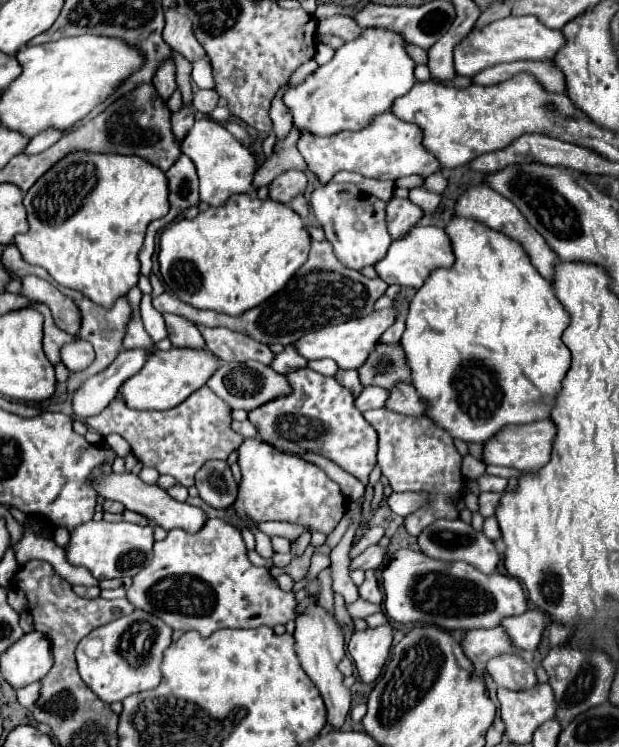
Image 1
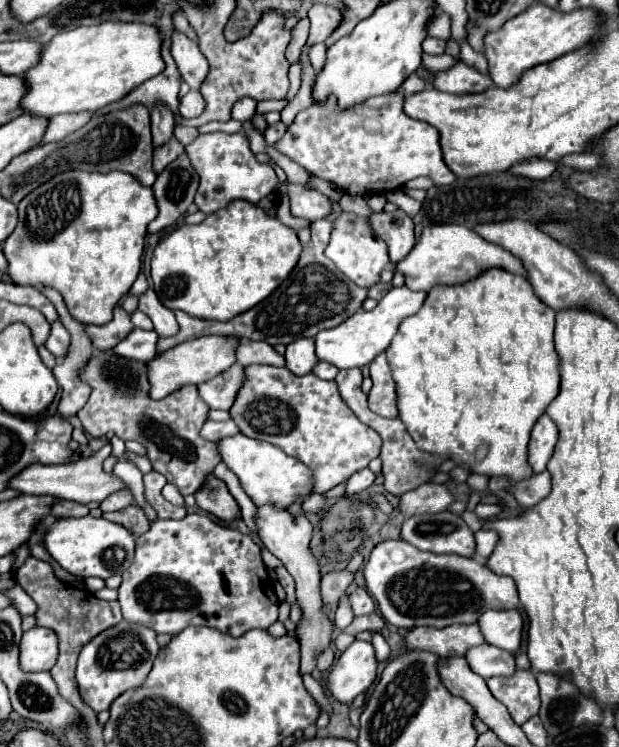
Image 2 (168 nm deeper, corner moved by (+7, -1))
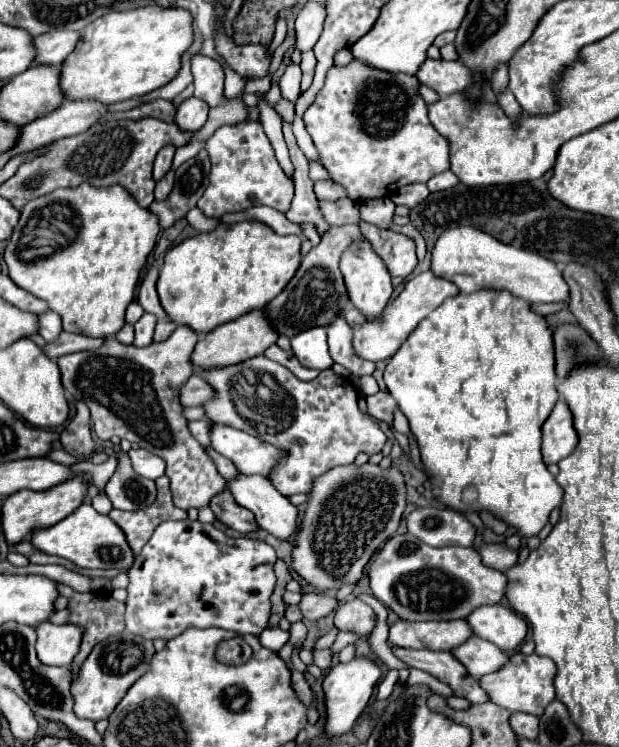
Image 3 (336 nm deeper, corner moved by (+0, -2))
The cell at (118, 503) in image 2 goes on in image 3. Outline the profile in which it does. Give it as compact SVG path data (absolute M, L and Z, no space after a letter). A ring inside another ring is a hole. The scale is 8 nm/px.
M123 452L115 474L105 486L105 494L111 498L113 508L139 510L139 508L147 508L149 504L153 504L153 500L157 498L157 488L153 480L139 476L131 468L131 460Z

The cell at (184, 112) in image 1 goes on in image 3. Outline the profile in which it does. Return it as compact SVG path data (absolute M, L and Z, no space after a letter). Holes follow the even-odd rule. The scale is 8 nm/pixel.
M169 170L169 174L157 182L155 186L155 200L165 200L169 196L169 190L173 190L173 172Z

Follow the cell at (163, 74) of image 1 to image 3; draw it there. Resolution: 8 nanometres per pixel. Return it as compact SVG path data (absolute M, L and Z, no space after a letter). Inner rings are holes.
M165 146L157 158L155 158L155 166L153 166L153 180L161 180L161 176L165 176L165 172L169 172L171 168L171 160L175 154L175 146Z

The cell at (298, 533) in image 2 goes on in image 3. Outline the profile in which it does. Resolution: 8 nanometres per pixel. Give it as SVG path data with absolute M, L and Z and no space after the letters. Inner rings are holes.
M237 474L237 478L227 482L227 488L239 506L249 508L255 514L255 520L263 530L281 540L287 540L297 532L297 508L281 496L265 476Z

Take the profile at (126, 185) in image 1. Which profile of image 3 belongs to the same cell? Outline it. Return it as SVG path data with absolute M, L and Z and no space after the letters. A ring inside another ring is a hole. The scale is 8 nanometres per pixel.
M81 184L79 188L59 188L47 196L31 200L15 226L7 248L5 262L9 278L23 290L47 302L49 310L57 312L65 332L107 338L115 336L125 324L125 308L135 296L139 274L145 268L147 254L153 250L159 234L157 216L139 208L133 196L121 186L93 188Z

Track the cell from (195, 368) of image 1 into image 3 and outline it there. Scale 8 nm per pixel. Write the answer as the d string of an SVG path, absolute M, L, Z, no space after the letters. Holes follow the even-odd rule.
M265 308L251 310L251 312L243 314L241 318L227 322L227 324L221 324L213 332L205 334L197 342L195 352L191 356L191 362L197 368L221 368L221 366L239 364L243 360L249 360L253 356L263 354L265 348L269 348L271 344L277 342L277 338L279 338L277 332L273 332L273 328L269 328L269 320L265 320Z

